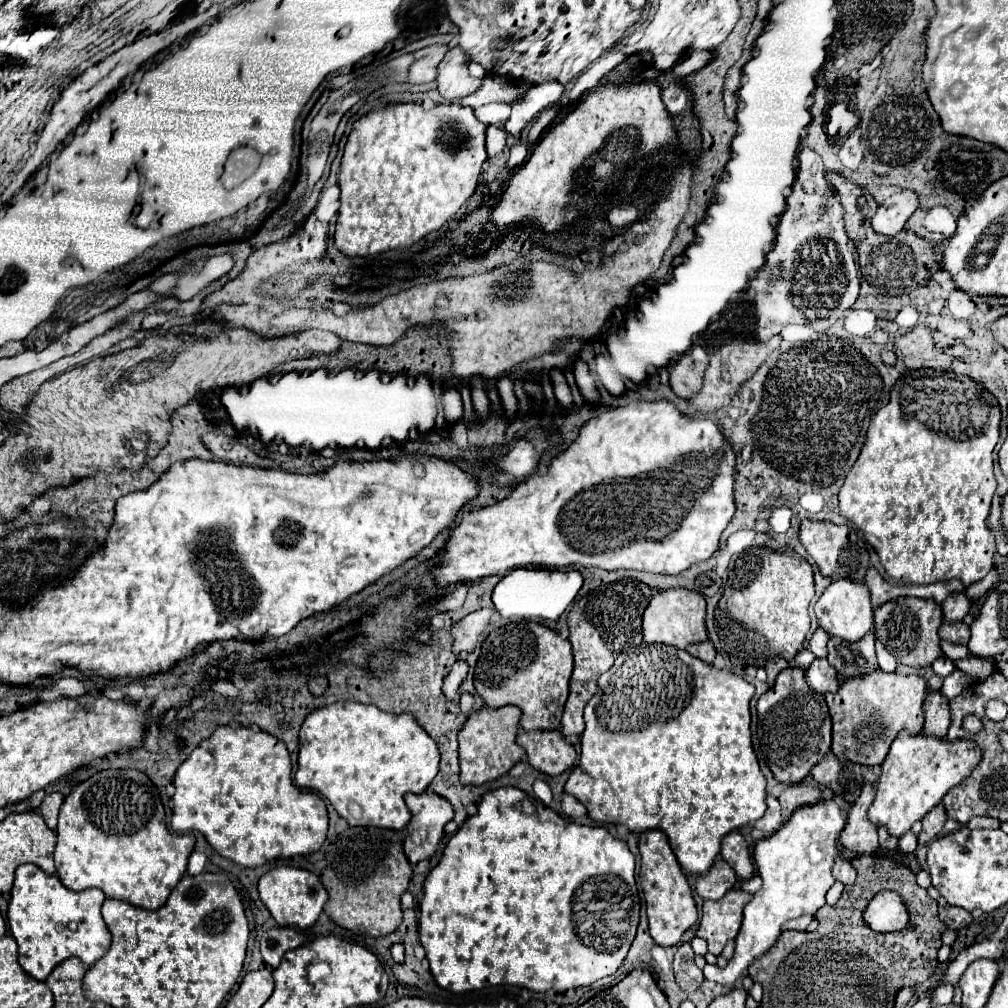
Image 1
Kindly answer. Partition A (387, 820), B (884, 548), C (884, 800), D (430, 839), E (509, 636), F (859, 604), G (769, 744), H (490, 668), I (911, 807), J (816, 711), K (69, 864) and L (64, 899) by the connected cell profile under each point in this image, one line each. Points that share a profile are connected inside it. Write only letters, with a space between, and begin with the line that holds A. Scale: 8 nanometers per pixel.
A
B
C I
D
E H
F
G J
K
L

